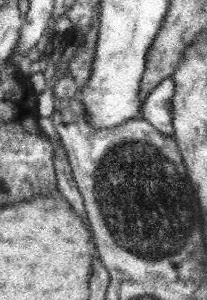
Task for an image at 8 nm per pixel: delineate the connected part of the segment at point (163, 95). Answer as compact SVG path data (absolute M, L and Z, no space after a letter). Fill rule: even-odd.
M169 77L143 98L141 108L141 118L168 136L174 131L171 127L171 98L174 95L175 82Z

